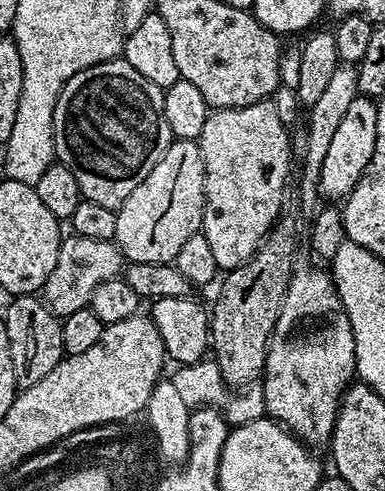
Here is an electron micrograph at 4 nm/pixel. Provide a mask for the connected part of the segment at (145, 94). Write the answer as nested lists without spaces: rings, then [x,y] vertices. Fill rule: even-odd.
[[[141,71],[131,72],[131,81],[119,77],[117,83],[103,77],[95,79],[93,75],[76,75],[57,99],[57,107],[53,111],[53,131],[58,164],[73,171],[77,187],[83,193],[83,200],[101,203],[101,207],[116,211],[121,203],[125,203],[125,199],[129,199],[133,187],[137,187],[137,183],[141,183],[141,179],[145,179],[145,175],[157,167],[161,155],[165,155],[173,140],[169,123],[165,123],[163,90],[157,88],[148,77],[141,75]],[[79,83],[85,95],[79,95],[81,99],[73,99],[69,103],[73,109],[71,117],[67,115],[65,105],[69,97],[79,93]],[[81,103],[87,105],[83,109],[89,109],[93,115],[91,119],[79,119]]]

